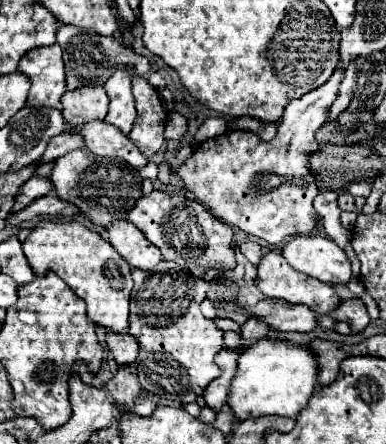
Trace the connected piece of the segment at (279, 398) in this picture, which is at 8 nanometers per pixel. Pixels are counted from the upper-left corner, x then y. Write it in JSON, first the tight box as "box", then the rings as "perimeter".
{"box":[228,339,318,421],"perimeter":[[[260,339],[246,347],[238,357],[238,371],[230,383],[228,405],[236,421],[262,415],[280,415],[294,419],[308,405],[308,399],[316,389],[316,375],[318,365],[308,347]]]}

